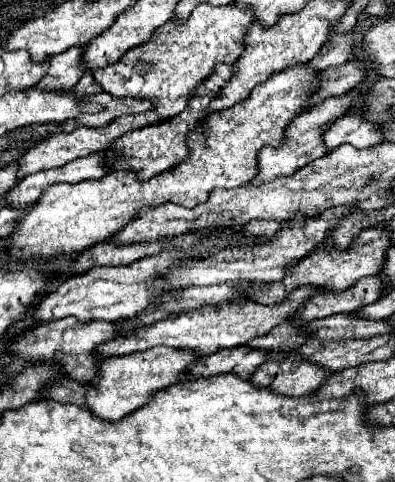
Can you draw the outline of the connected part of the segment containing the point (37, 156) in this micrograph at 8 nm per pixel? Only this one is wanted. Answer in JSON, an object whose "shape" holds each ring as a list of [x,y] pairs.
{"shape":[[[150,109],[150,111],[138,113],[138,115],[118,117],[116,121],[112,121],[106,127],[78,127],[78,129],[74,129],[70,133],[54,133],[50,139],[46,139],[44,143],[32,147],[32,151],[28,151],[28,155],[24,155],[20,159],[20,179],[24,179],[30,173],[38,173],[38,171],[52,169],[52,167],[60,167],[60,165],[64,165],[68,161],[86,157],[86,155],[90,155],[94,151],[106,151],[112,145],[112,141],[116,141],[120,135],[124,135],[128,131],[134,131],[134,129],[140,129],[140,127],[146,127],[146,125],[156,125],[160,121],[162,119],[156,115],[156,111]]]}

